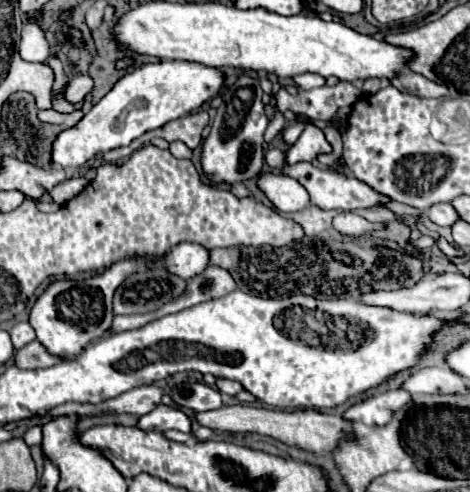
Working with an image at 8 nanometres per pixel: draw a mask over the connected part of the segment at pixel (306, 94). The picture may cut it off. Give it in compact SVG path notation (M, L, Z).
M338 83L336 87L318 87L318 89L310 89L310 91L300 91L298 95L290 95L286 93L286 89L282 87L274 99L276 99L276 109L278 111L294 111L298 115L306 115L310 119L322 119L328 121L332 119L332 115L346 105L352 105L358 97L362 95L362 91L358 87L354 87L352 83Z

